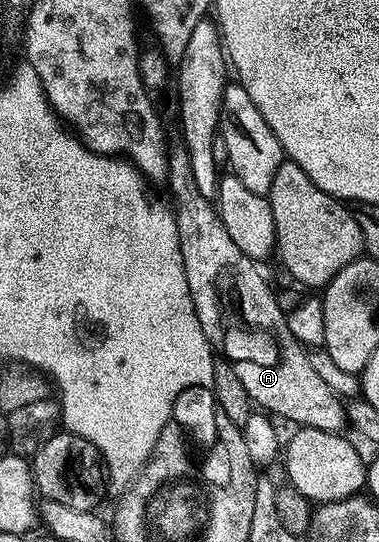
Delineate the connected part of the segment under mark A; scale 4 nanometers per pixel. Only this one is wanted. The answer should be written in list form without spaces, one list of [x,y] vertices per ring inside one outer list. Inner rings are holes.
[[[181,133],[167,135],[165,150],[166,180],[173,200],[181,259],[205,338],[215,351],[222,352],[223,359],[232,363],[240,384],[259,409],[290,417],[299,427],[341,431],[346,424],[341,399],[322,382],[310,365],[305,347],[292,336],[286,313],[258,270],[259,265],[236,247],[211,199],[200,195]]]

